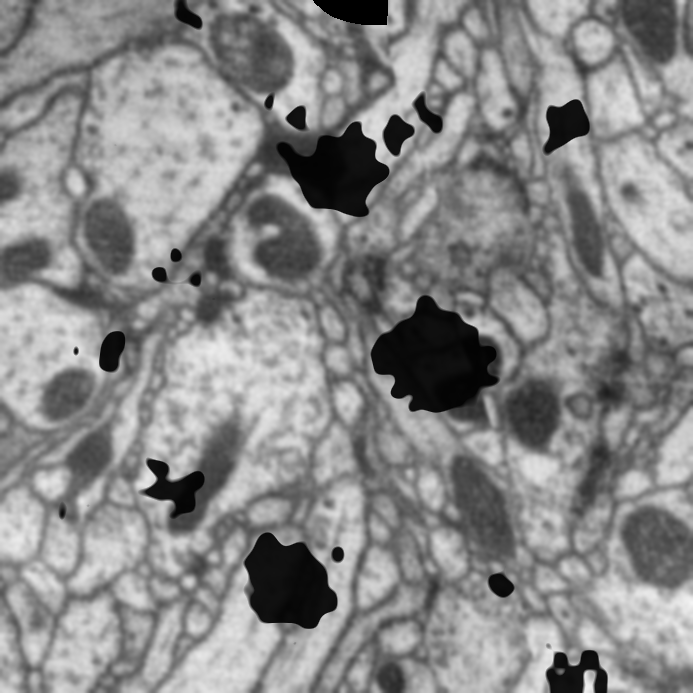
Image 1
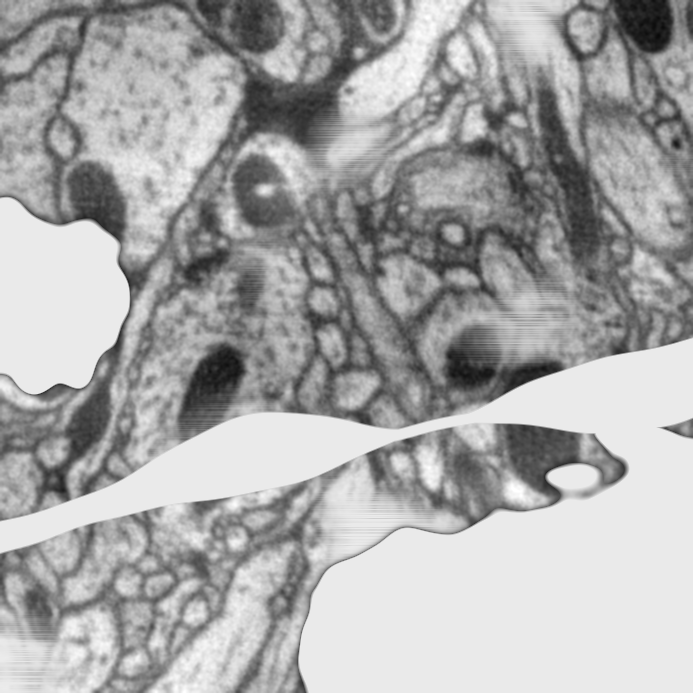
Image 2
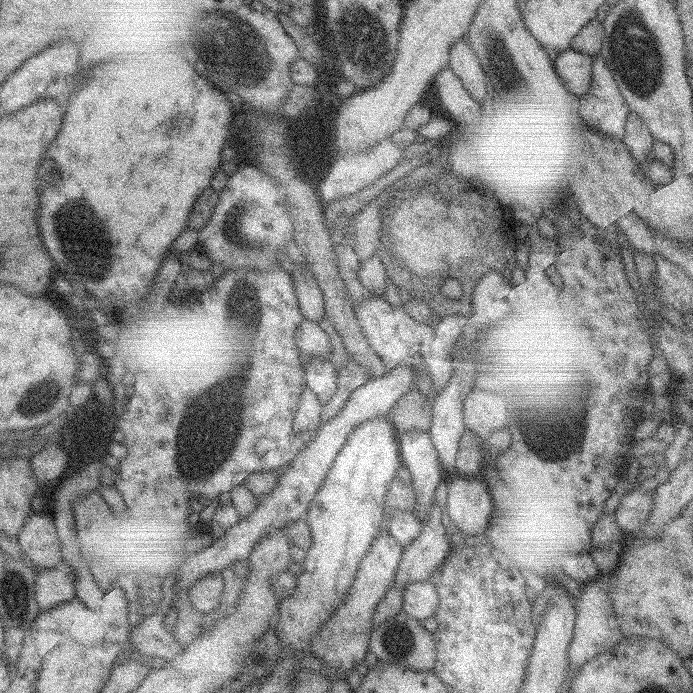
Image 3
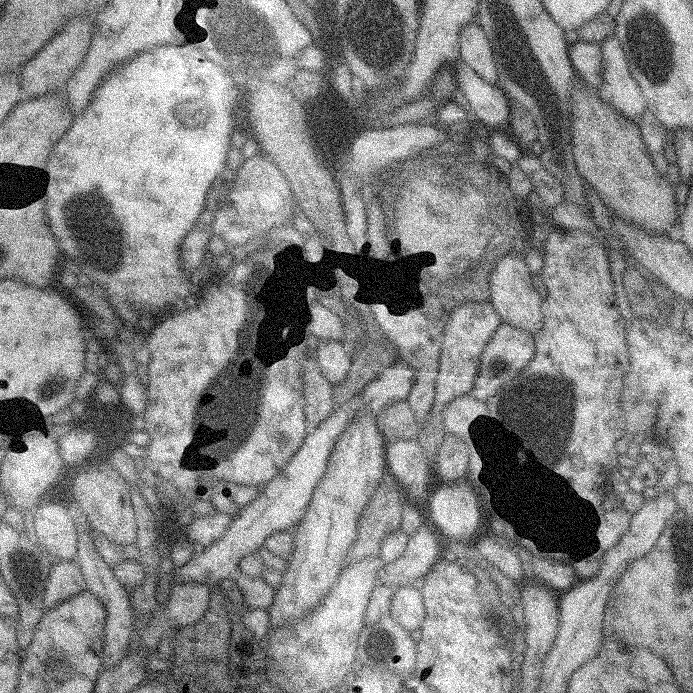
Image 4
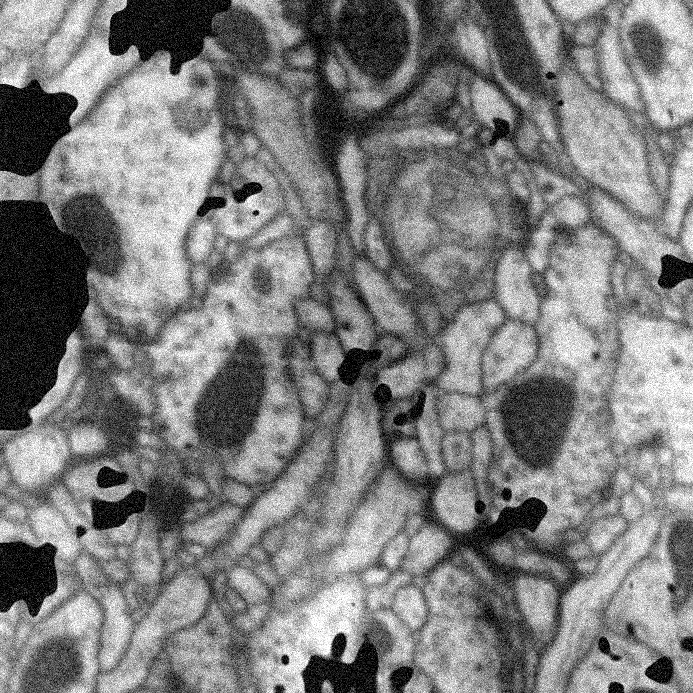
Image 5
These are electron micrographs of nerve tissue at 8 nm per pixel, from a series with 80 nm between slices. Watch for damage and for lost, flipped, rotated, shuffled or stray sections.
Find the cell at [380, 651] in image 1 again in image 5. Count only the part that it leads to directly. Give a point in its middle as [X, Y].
[410, 604]

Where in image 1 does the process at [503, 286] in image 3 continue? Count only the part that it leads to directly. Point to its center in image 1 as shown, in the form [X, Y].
[512, 298]

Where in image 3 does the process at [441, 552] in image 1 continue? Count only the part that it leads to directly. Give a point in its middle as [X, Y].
[469, 502]

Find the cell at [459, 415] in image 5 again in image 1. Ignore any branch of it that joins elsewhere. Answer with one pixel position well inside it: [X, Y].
[488, 446]

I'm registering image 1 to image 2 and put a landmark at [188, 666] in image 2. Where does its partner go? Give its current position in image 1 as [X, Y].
[190, 679]

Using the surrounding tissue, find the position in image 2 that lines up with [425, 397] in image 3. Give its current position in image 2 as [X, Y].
[408, 403]

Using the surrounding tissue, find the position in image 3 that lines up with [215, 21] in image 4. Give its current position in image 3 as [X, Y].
[200, 33]

